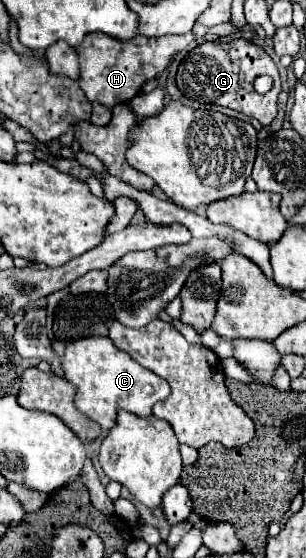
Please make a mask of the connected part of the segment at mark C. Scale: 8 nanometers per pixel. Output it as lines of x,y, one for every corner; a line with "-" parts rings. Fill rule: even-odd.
91,335
69,341
63,355
63,369
65,379
77,387
75,405
79,405
79,411
97,421
105,431
115,425
117,409
131,411
139,417
149,417
151,407
157,401
163,401
171,391
165,379
141,367
129,353
117,349
109,337

